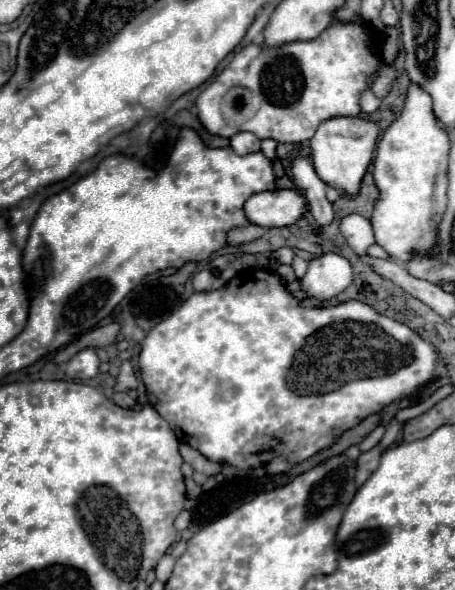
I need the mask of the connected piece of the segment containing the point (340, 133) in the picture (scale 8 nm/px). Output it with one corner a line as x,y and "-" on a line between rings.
334,117
324,121
318,127
316,135
310,139
312,161
318,177
326,185
342,191
346,197
356,197
356,193
360,193
366,169
374,157
378,133
380,133
378,123
360,117

